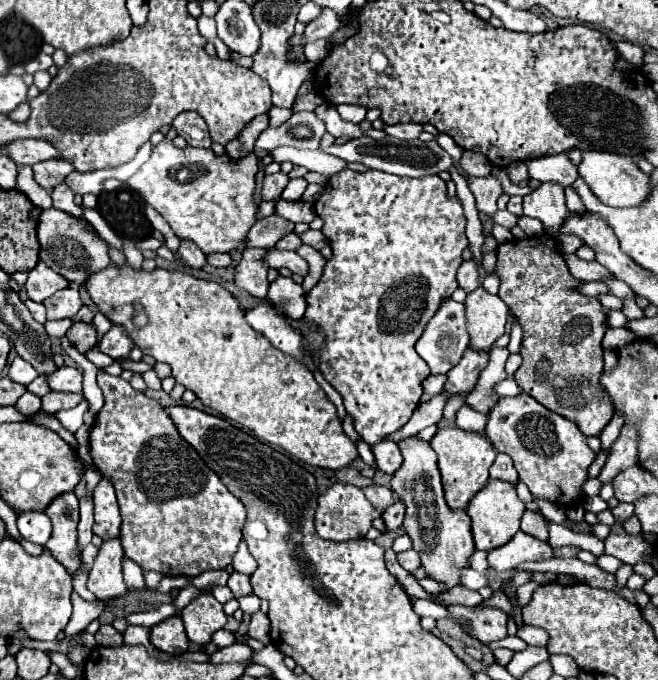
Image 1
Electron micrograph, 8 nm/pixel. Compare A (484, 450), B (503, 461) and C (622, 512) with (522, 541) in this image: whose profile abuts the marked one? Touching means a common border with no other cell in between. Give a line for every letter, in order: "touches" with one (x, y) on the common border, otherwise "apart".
A: apart
B: apart
C: apart

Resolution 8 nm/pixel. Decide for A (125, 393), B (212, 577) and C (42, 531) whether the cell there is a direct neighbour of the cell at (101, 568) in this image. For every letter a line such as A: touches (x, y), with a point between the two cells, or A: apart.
A: touches (122, 546)
B: apart
C: apart

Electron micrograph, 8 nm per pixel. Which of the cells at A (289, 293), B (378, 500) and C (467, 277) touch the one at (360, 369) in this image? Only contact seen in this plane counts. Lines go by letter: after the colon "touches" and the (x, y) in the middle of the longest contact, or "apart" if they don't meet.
A: touches (306, 303)
B: apart
C: touches (456, 274)

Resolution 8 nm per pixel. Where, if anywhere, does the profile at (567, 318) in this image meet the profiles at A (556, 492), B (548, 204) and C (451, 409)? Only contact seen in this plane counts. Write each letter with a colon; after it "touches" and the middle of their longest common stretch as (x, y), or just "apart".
A: touches (556, 413)
B: touches (550, 234)
C: apart

